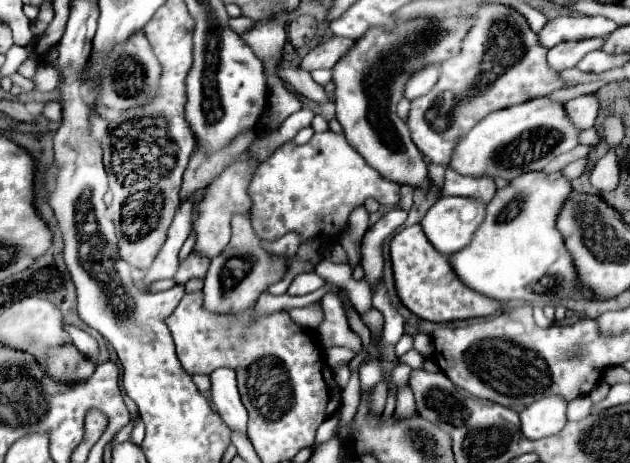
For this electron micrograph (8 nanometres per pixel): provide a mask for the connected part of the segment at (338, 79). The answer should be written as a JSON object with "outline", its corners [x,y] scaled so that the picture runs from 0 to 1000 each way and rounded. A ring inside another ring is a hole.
{"outline":[[[732,35],[656,39],[633,48],[617,69],[589,60],[589,69],[583,69],[576,86],[560,91],[529,143],[535,259],[541,263],[554,311],[611,384],[662,406],[684,406],[675,337],[656,311],[646,268],[630,255],[630,225],[640,212],[646,173],[659,156],[681,138],[700,138],[732,112],[732,91],[744,65],[748,48]]]}

